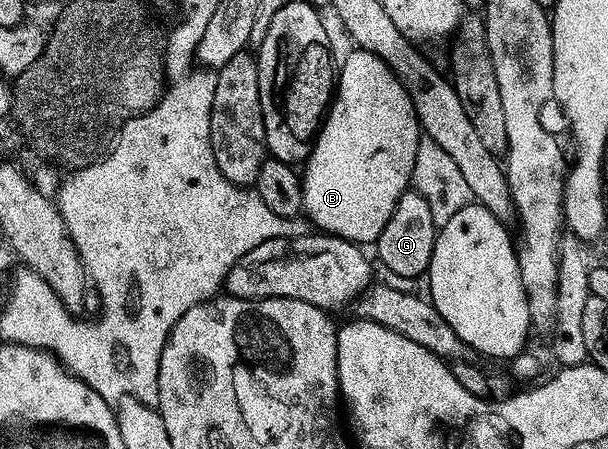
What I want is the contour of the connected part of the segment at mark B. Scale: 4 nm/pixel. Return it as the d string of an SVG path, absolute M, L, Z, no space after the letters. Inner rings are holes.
M351 50L343 60L343 69L340 72L338 69L337 87L329 111L301 172L306 219L312 225L315 223L319 227L316 229L324 233L352 240L360 246L370 245L381 234L385 222L389 222L389 214L393 214L403 193L408 191L420 139L419 120L415 116L413 102L407 97L405 86L401 86L389 66L381 62L377 54Z

